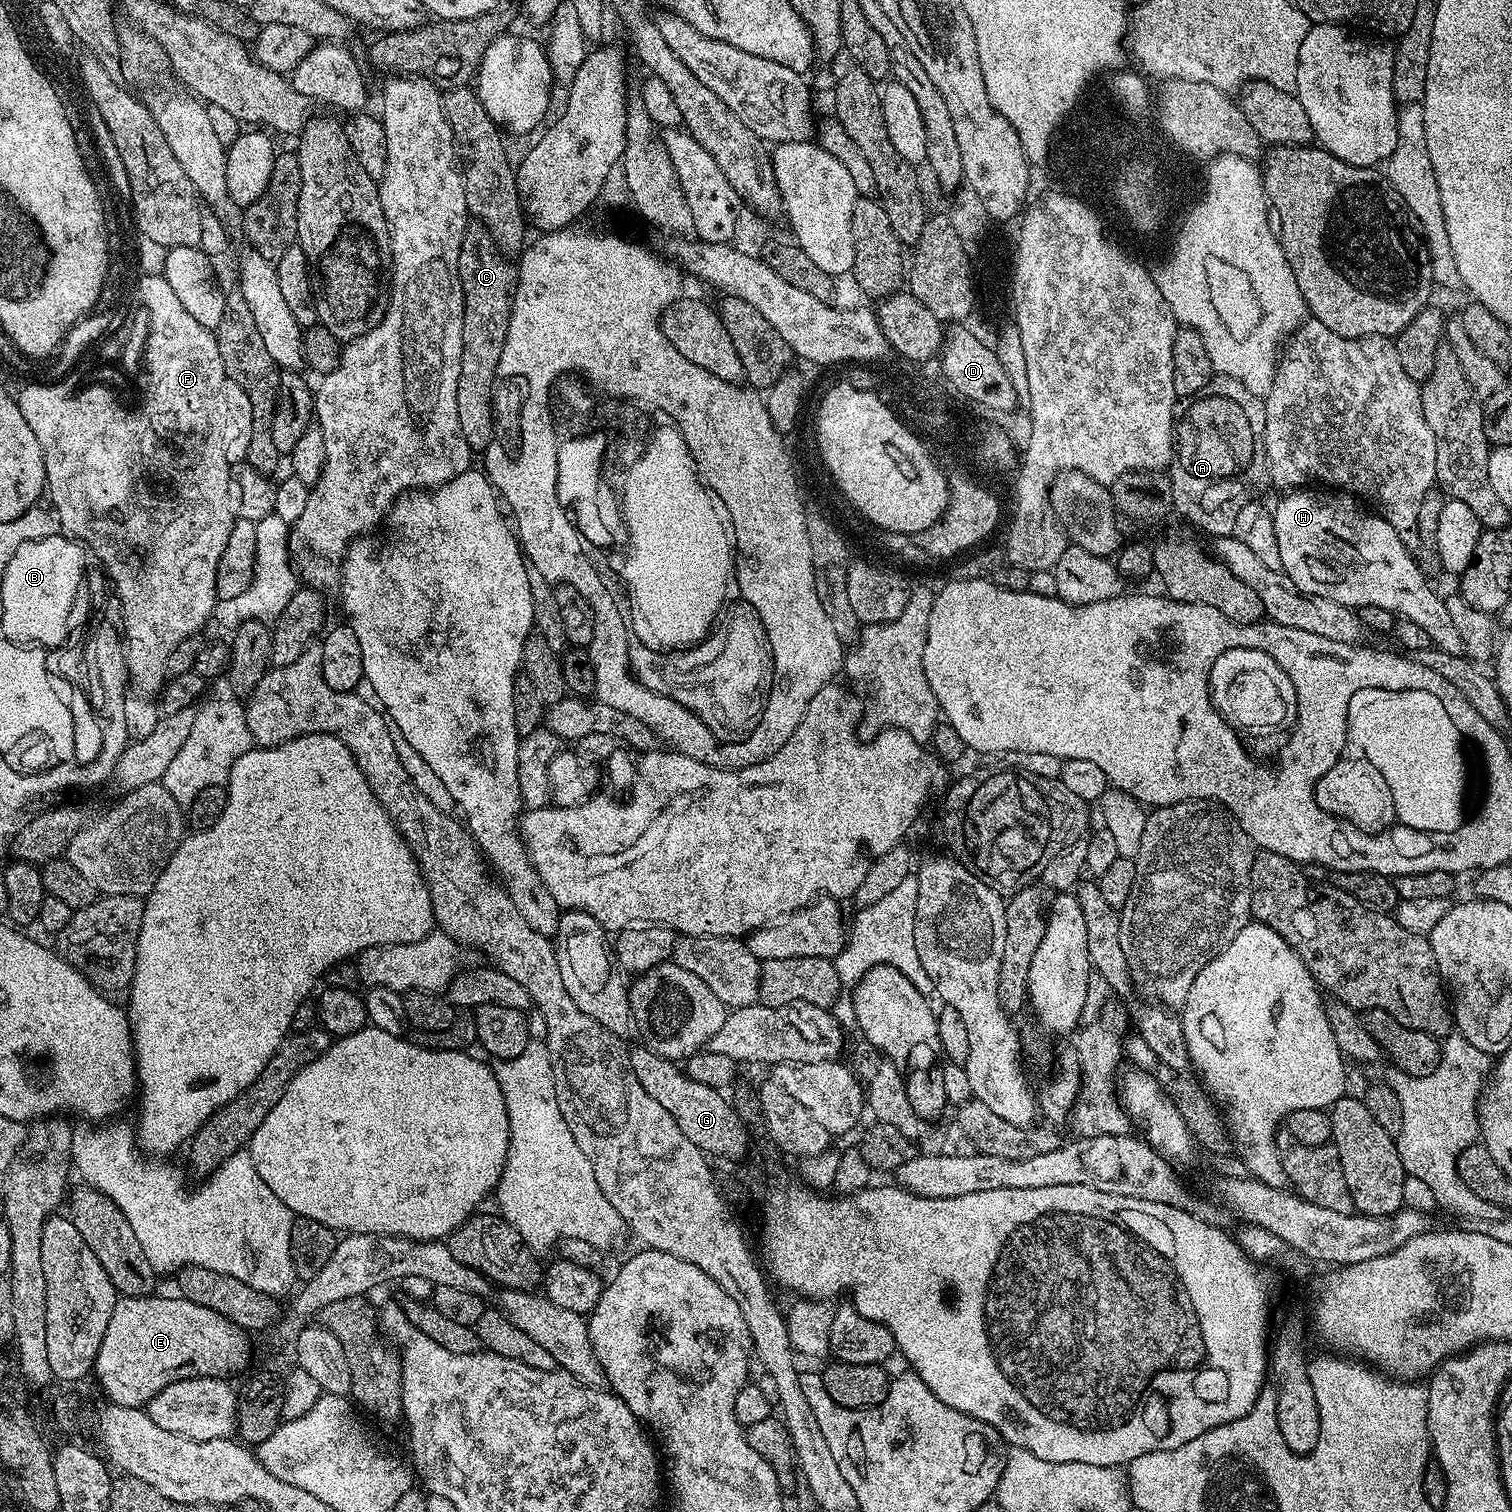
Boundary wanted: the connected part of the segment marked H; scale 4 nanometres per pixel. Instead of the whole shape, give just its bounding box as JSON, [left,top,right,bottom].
[1272,490,1464,655]

